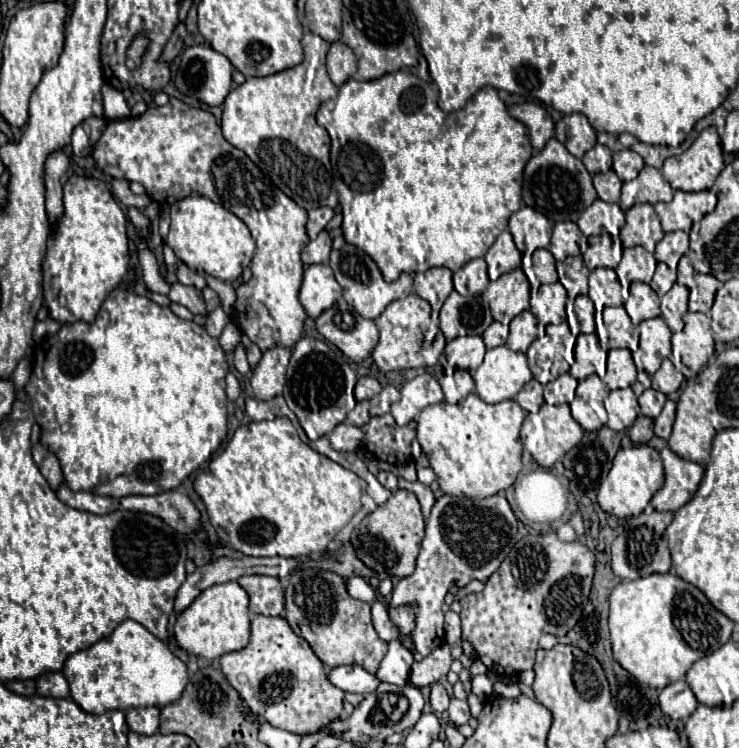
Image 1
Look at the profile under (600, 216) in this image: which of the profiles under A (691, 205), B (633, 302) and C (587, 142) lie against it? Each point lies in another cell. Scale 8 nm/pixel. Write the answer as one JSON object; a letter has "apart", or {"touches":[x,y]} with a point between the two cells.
{"A":"apart","B":"apart","C":"apart"}

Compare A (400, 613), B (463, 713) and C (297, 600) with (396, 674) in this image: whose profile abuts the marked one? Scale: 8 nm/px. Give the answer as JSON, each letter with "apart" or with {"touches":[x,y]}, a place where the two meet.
{"A":{"touches":[405,646]},"B":"apart","C":{"touches":[382,658]}}

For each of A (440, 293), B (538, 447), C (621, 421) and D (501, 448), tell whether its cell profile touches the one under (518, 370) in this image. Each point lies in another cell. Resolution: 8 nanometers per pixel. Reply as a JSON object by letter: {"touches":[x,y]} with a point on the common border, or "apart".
{"A":"apart","B":"apart","C":"apart","D":{"touches":[489,402]}}

